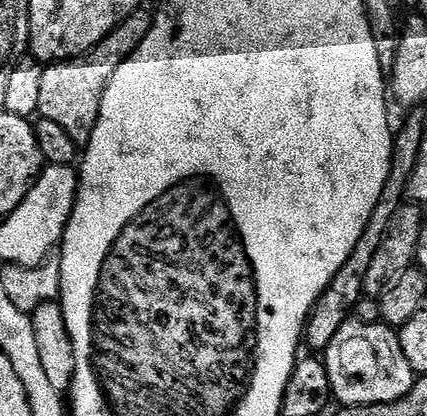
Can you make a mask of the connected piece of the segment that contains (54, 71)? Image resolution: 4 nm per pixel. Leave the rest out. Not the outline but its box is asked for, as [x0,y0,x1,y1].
[38,58,114,146]

